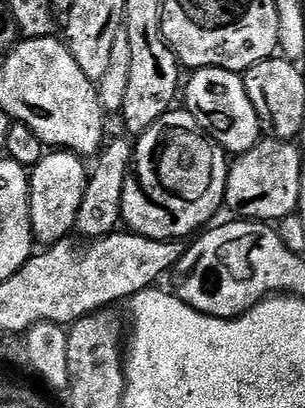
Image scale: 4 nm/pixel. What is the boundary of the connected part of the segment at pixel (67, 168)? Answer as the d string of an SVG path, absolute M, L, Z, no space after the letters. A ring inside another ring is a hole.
M55 149L29 171L31 230L35 243L49 248L62 239L69 239L77 224L77 213L84 198L88 166L79 155L68 150ZM43 242L43 243L42 243Z

